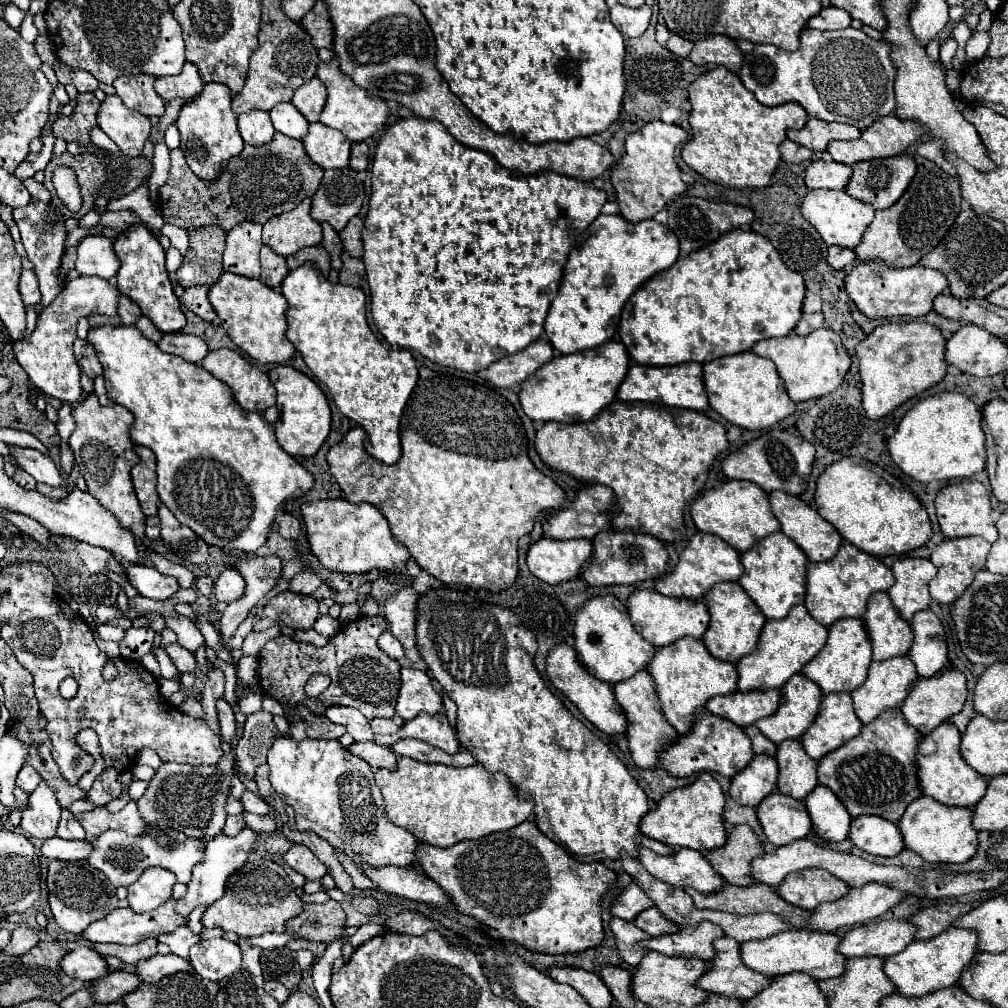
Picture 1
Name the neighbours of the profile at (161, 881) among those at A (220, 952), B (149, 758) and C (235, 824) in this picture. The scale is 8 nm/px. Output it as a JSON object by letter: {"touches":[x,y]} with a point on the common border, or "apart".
{"A":"apart","B":"apart","C":"apart"}

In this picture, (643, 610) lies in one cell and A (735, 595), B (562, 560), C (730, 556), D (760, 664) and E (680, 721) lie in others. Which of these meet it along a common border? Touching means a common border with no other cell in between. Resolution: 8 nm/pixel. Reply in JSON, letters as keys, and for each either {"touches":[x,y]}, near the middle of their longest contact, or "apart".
{"A":{"touches":[708,614]},"B":"apart","C":{"touches":[675,596]},"D":"apart","E":{"touches":[679,638]}}

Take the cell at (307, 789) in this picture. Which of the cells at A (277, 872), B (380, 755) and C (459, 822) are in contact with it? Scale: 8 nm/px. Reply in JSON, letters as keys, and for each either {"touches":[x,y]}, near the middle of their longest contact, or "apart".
{"A":"apart","B":{"touches":[360,758]},"C":{"touches":[386,815]}}

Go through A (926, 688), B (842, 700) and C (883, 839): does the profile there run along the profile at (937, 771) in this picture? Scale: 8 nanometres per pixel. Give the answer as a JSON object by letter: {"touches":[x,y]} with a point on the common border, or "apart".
{"A":{"touches":[935,726]},"B":"apart","C":"apart"}

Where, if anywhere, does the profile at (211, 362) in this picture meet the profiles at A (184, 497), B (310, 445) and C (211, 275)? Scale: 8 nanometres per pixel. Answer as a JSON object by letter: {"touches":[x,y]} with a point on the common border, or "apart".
{"A":{"touches":[229,391]},"B":{"touches":[274,387]},"C":"apart"}

